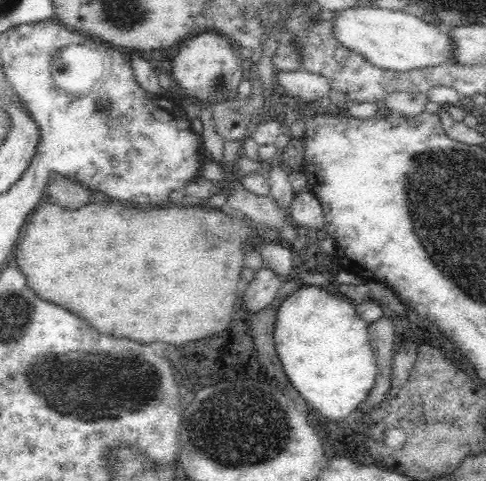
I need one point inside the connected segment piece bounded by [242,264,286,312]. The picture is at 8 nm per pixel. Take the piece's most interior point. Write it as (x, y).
(261, 291)

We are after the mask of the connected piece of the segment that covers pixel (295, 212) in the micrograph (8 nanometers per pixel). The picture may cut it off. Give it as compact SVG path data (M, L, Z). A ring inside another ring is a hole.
M312 192L294 194L290 207L290 221L302 231L305 228L322 229L325 226L321 202Z

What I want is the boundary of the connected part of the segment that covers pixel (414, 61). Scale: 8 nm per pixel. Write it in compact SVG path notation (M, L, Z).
M358 4L336 11L330 20L333 34L340 45L360 53L368 62L381 69L404 72L450 63L454 45L447 34L430 24L424 17L416 17L404 10L372 7Z

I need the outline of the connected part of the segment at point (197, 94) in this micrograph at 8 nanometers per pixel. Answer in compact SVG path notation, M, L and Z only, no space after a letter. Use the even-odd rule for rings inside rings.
M204 29L195 31L178 45L178 54L172 62L171 78L181 96L192 96L211 105L228 98L238 98L238 84L242 82L244 72L240 67L240 57L231 41L214 31Z

